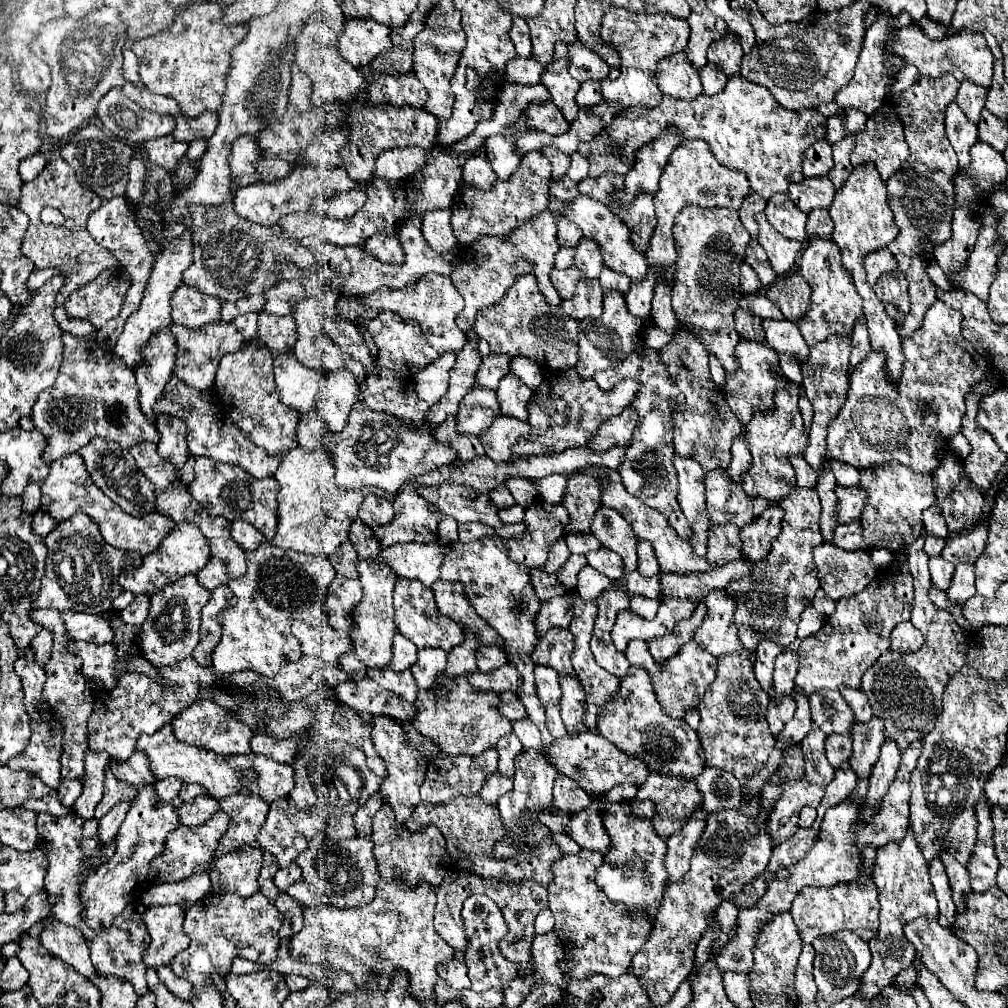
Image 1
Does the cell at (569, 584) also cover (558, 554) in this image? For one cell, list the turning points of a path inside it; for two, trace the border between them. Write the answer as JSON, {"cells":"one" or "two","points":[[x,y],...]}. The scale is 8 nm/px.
{"cells":"two","points":[[555,574],[570,559],[571,555]]}

